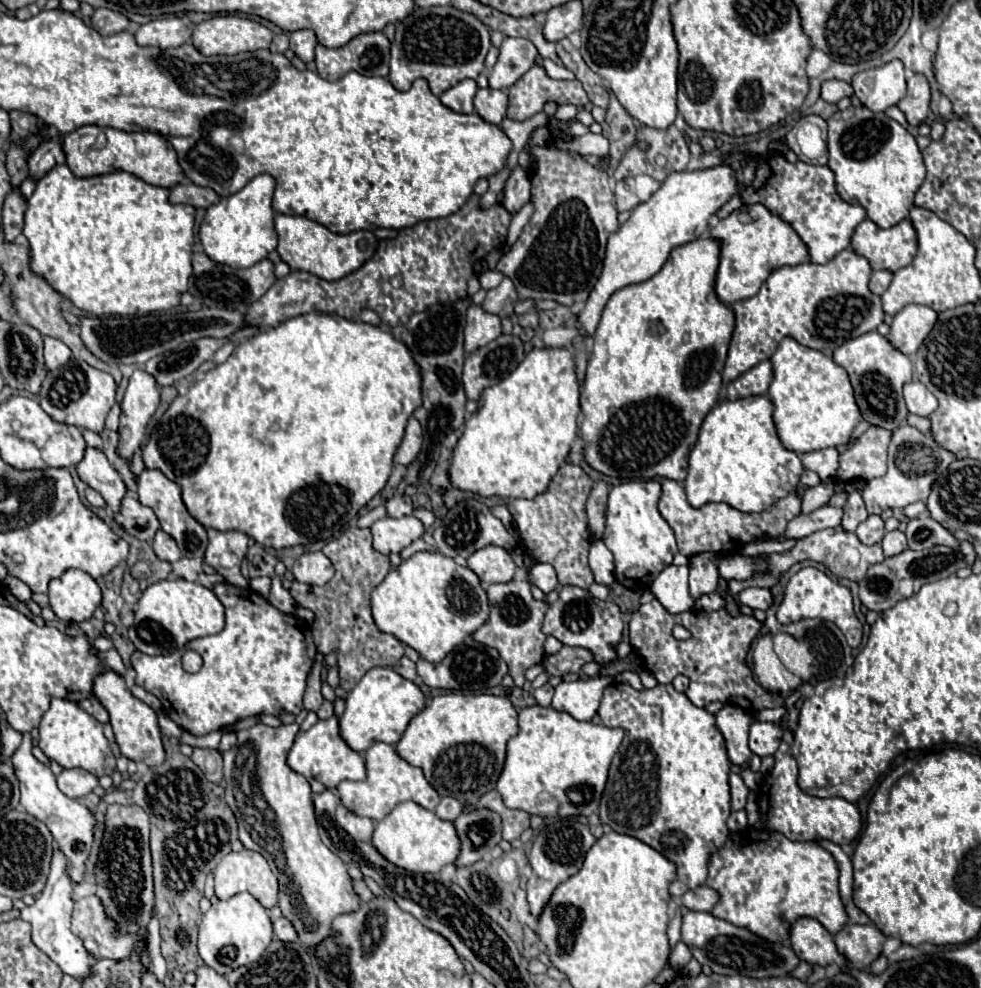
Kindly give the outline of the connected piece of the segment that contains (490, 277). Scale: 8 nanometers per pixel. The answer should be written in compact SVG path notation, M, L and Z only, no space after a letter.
M489 269L489 271L485 271L485 273L479 277L479 283L481 283L481 287L487 291L487 289L497 287L497 285L501 283L501 279L503 279L503 273L495 273L495 269Z

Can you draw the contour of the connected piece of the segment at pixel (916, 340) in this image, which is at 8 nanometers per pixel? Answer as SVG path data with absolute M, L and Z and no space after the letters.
M907 305L903 307L893 323L891 323L891 335L889 341L903 353L913 355L923 339L929 335L937 321L937 311L933 311L927 305Z

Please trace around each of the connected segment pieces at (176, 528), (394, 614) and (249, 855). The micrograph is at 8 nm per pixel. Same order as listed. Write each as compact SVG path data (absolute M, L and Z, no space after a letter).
M145 469L139 475L137 485L139 485L139 501L145 507L151 507L155 511L155 515L161 523L161 529L177 541L177 547L181 549L181 553L185 557L203 559L203 549L207 547L207 533L205 533L205 527L195 517L191 517L191 513L187 511L187 507L181 499L181 487L175 481L167 479L159 469Z
M415 553L395 567L371 593L377 627L413 647L423 659L439 663L489 619L489 599L479 577L441 553Z
M231 851L215 867L215 893L219 899L229 899L241 891L249 891L263 907L277 905L277 877L257 851Z

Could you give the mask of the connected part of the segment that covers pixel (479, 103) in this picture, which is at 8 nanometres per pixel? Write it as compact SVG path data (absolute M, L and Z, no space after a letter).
M479 89L475 95L475 111L493 125L499 125L507 111L507 93L499 89Z

